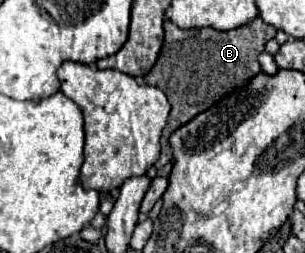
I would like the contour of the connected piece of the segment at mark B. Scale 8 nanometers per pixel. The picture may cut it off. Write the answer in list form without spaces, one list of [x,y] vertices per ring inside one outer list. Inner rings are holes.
[[[259,16],[253,22],[229,32],[221,32],[215,28],[183,30],[183,28],[177,28],[171,20],[165,20],[163,48],[159,52],[155,66],[145,76],[145,82],[161,88],[171,102],[169,122],[161,136],[161,158],[155,162],[157,170],[161,170],[173,158],[169,136],[177,128],[193,120],[197,114],[209,110],[215,102],[219,102],[233,90],[241,88],[255,74],[261,72],[261,64],[257,56],[265,50],[265,44],[271,38],[275,38],[275,34],[277,30],[273,26],[267,26]],[[205,38],[211,38],[211,40],[205,40]],[[159,72],[161,72],[161,80],[159,80]]]

